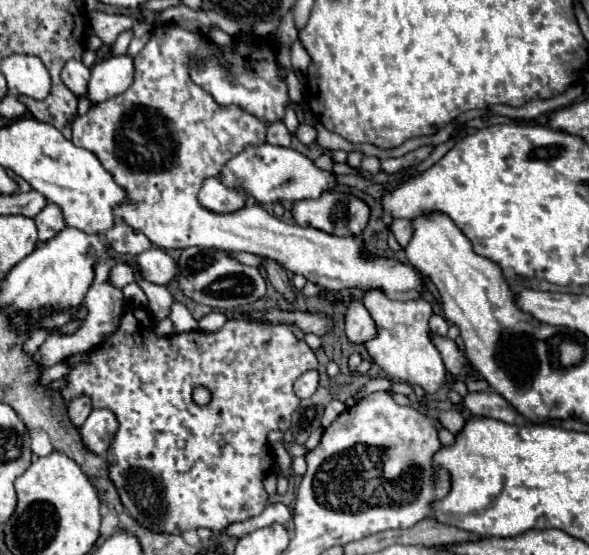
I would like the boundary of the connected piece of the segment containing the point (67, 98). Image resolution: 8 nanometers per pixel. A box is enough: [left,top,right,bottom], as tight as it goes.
[18,85,78,131]

